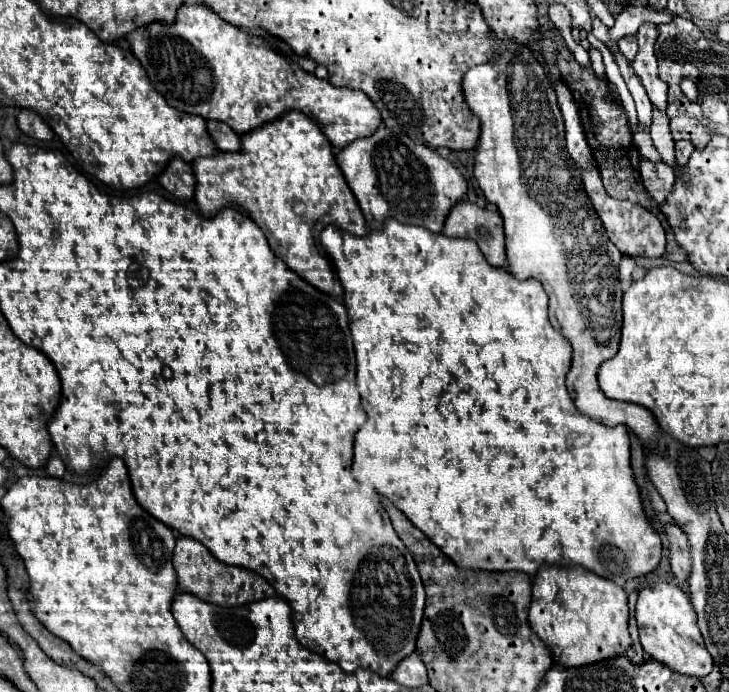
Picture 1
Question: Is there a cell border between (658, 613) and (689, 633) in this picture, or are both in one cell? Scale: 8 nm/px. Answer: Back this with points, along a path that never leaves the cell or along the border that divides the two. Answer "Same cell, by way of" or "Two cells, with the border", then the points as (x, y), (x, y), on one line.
Same cell, by way of (685, 621)

